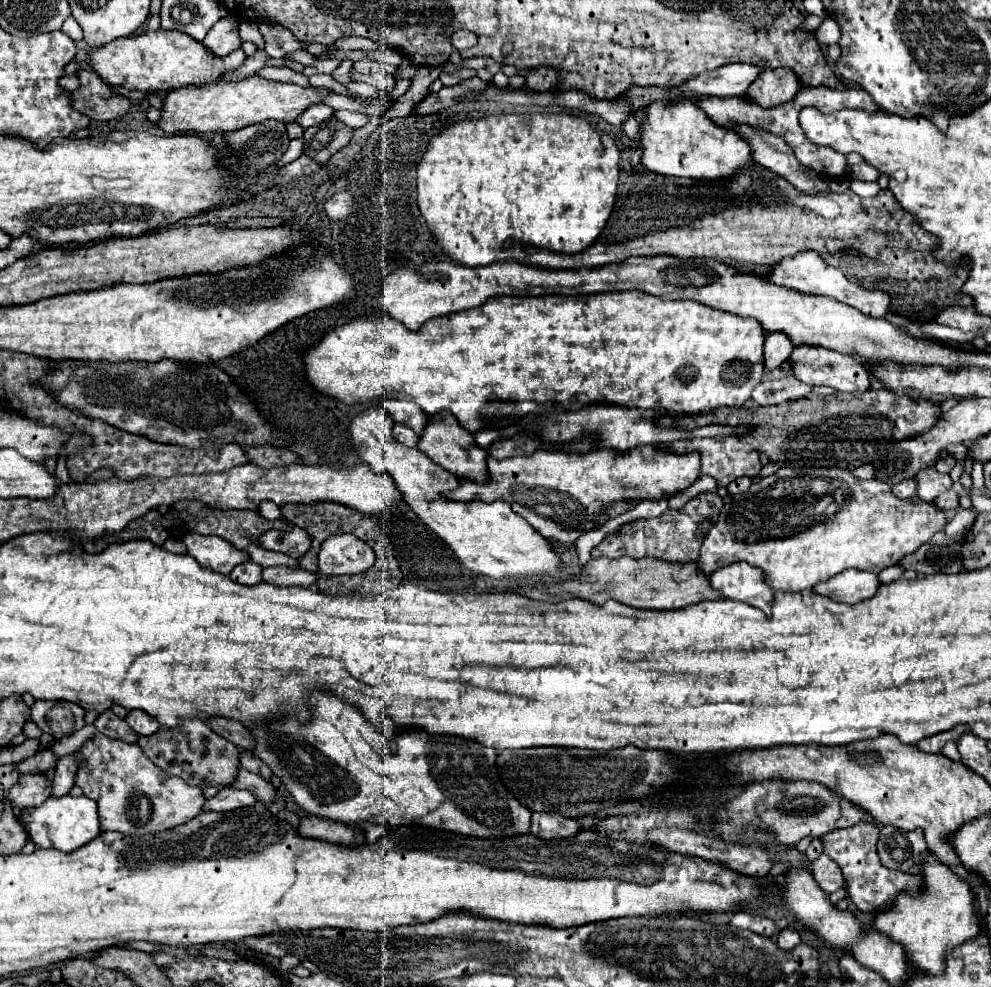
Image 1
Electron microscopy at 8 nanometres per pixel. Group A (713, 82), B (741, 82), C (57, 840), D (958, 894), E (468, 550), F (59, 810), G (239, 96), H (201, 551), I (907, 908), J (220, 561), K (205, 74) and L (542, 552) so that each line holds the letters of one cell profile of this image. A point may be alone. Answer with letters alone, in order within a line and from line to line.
A B
C F
D I
E L
G
H J
K

